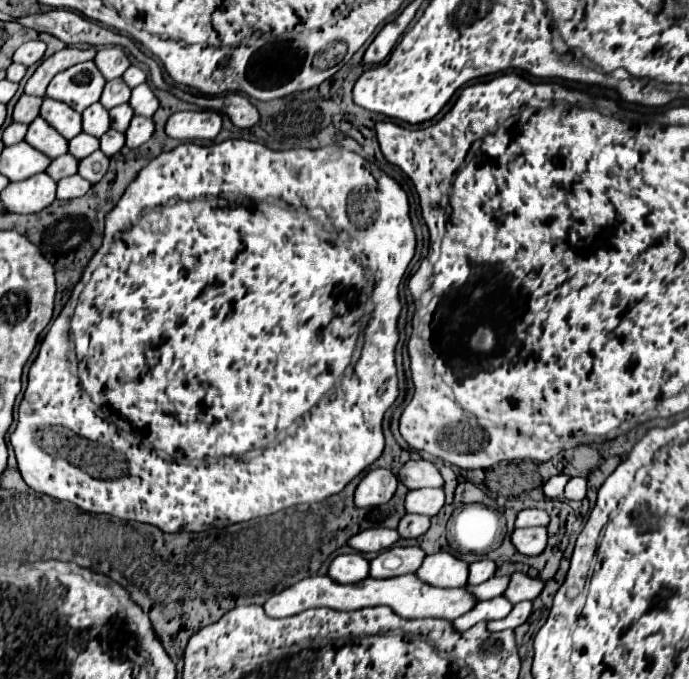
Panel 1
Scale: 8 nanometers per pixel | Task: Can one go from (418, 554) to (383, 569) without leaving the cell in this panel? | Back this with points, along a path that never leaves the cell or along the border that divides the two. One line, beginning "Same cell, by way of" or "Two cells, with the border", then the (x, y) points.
Same cell, by way of (398, 571), (385, 571)

